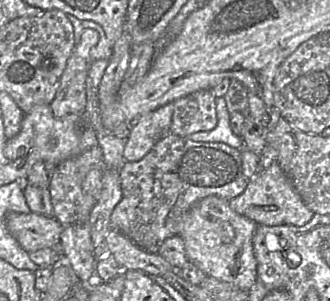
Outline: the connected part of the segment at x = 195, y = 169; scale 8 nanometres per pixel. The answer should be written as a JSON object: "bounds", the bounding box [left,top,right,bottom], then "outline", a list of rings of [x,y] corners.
{"bounds":[110,133,250,253],"outline":[[[167,133],[139,161],[124,162],[119,169],[122,198],[110,217],[110,229],[149,253],[158,253],[166,239],[180,233],[189,210],[208,196],[231,200],[240,195],[250,179],[242,172],[242,151],[220,142],[196,142]]]}

